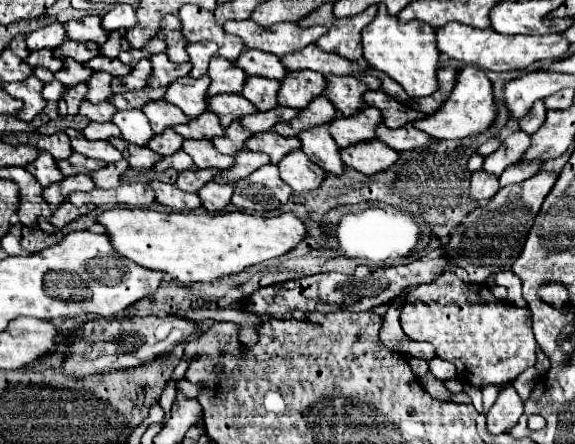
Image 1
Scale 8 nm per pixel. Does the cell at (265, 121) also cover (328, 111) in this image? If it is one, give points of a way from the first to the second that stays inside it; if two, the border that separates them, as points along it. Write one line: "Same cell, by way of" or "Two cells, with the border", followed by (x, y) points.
Two cells, with the border (273, 130), (273, 128), (278, 123), (288, 122), (292, 119), (295, 119), (296, 117), (299, 117), (300, 110)

